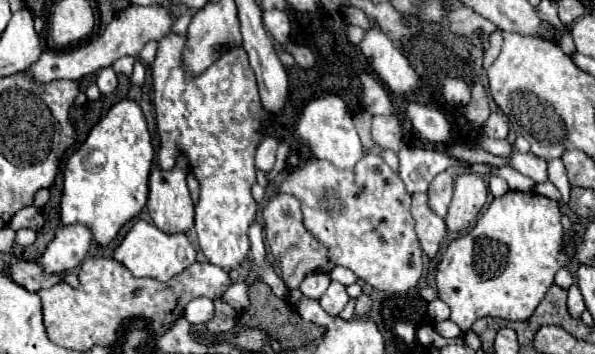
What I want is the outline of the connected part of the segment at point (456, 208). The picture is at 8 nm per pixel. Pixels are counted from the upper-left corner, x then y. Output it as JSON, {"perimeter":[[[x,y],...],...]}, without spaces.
{"perimeter":[[[462,173],[454,183],[454,199],[446,215],[446,227],[450,233],[470,229],[476,223],[480,209],[488,199],[488,185],[476,173]]]}

